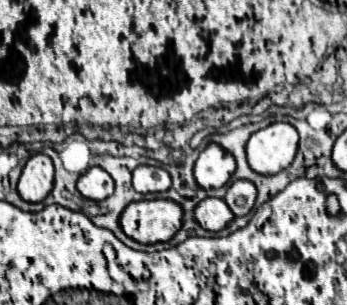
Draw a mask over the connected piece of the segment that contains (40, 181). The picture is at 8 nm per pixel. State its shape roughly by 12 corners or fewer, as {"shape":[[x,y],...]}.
{"shape":[[38,152],[22,168],[18,194],[42,202],[54,186],[52,160]]}

